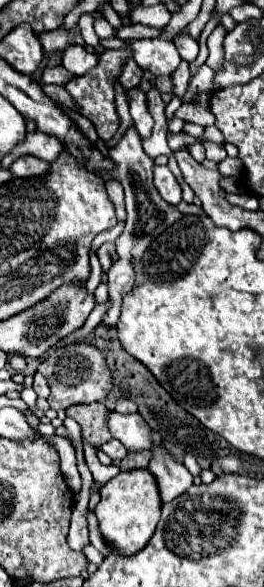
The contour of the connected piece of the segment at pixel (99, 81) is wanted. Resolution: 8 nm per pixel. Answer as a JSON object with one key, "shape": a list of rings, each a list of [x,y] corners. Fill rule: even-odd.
{"shape":[[[130,48],[104,50],[104,54],[100,56],[98,64],[96,64],[90,72],[86,72],[86,74],[82,74],[82,76],[74,76],[74,78],[64,86],[64,88],[68,90],[68,94],[74,98],[78,112],[80,112],[82,116],[86,116],[86,118],[94,124],[94,128],[96,128],[96,132],[98,132],[98,136],[100,136],[102,140],[110,140],[110,138],[116,134],[118,126],[120,126],[120,116],[118,116],[116,104],[114,104],[114,84],[116,84],[116,80],[120,78],[122,66],[126,64],[128,58],[132,58],[132,50],[130,50]]]}

